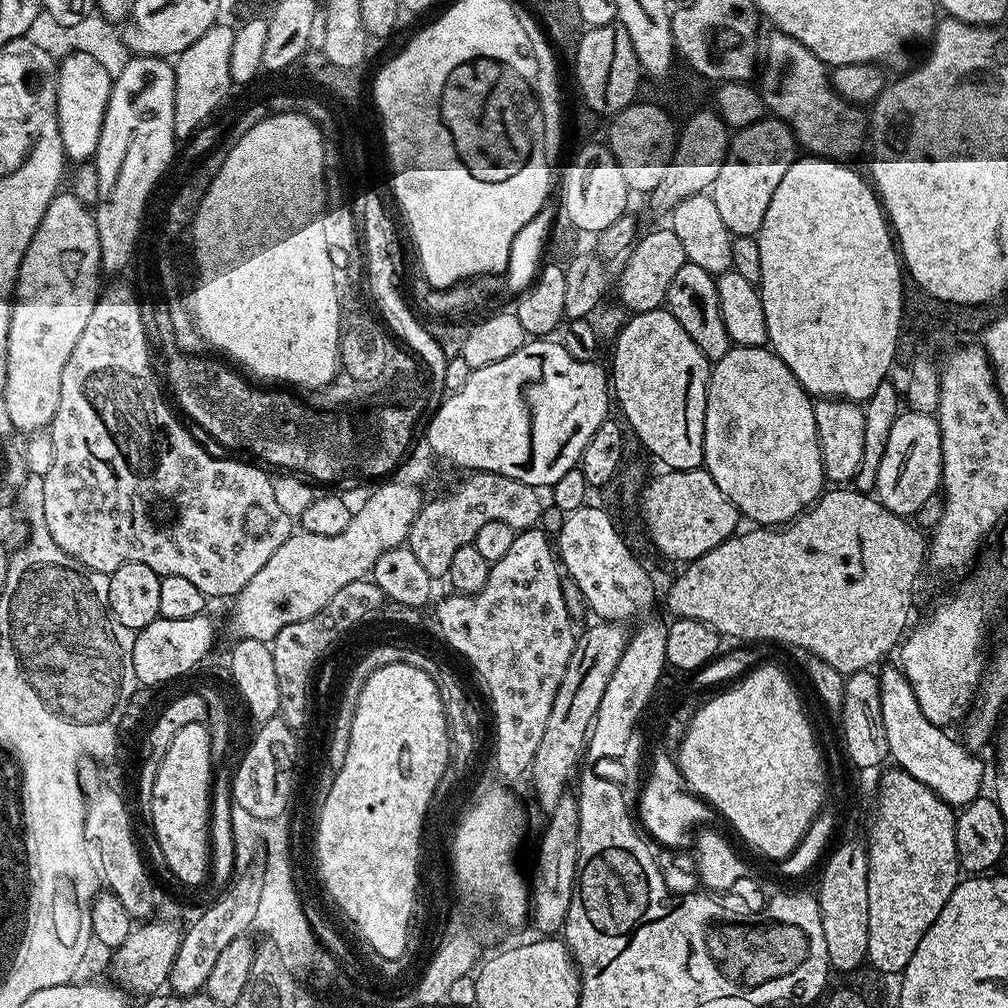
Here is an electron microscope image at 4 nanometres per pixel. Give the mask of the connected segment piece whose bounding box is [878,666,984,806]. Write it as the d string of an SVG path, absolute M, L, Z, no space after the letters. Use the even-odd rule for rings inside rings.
M899 666L879 669L880 705L882 706L882 730L886 730L886 746L891 763L901 768L910 778L918 778L922 786L930 786L938 798L953 806L963 806L981 795L984 784L984 764L979 755L965 748L945 729L939 728L918 706L914 690Z

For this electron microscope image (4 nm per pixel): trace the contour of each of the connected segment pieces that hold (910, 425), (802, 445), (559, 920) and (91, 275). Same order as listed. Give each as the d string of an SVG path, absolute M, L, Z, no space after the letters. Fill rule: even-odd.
M901 411L894 426L890 426L890 438L886 438L886 450L882 462L878 462L875 495L894 514L912 518L926 498L941 491L943 479L939 419L926 413Z
M733 346L721 360L715 361L711 365L708 377L708 397L706 398L706 418L704 419L704 463L703 467L718 482L718 490L734 502L734 506L741 514L741 517L748 516L756 526L783 526L790 520L795 520L805 508L812 507L820 499L826 488L824 479L824 463L820 453L820 443L818 442L818 426L814 420L814 400L808 395L808 391L794 378L790 366L782 362L775 352L767 347L762 348L742 348Z
M565 794L547 813L548 825L536 848L536 873L530 876L530 924L540 934L556 934L566 922L572 895L576 893L576 867L580 853L580 801Z
M71 190L57 191L50 206L46 206L46 214L42 214L42 222L22 258L12 301L8 365L2 395L17 433L36 432L39 428L47 429L51 425L58 410L58 394L62 390L62 366L66 366L66 358L70 358L82 330L86 330L86 322L98 299L96 287L100 284L100 276L100 243L93 209L78 202Z

